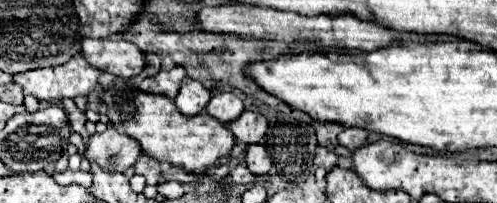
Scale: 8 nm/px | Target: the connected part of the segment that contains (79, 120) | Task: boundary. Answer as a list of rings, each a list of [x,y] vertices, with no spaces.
[[[63,98],[63,100],[61,100],[61,103],[68,114],[69,124],[72,130],[82,136],[84,145],[87,146],[90,134],[85,128],[85,123],[87,121],[85,113],[81,112],[76,107],[73,99]]]

